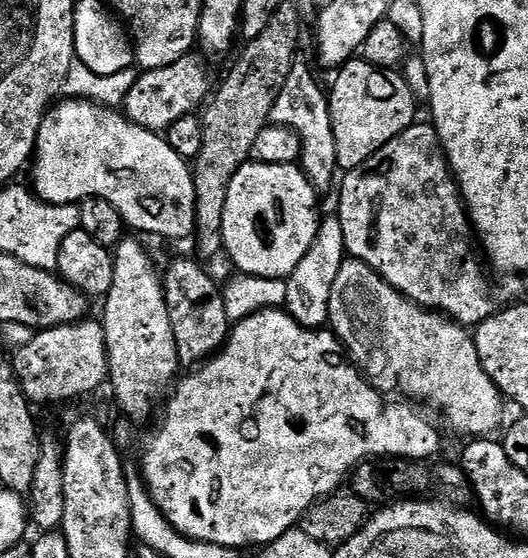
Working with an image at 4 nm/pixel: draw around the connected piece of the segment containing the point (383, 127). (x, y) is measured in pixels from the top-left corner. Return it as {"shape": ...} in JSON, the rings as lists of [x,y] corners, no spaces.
{"shape":[[[363,60],[345,62],[335,71],[336,79],[327,91],[330,120],[341,171],[358,168],[374,152],[394,140],[416,121],[418,101],[395,69],[381,69]]]}

